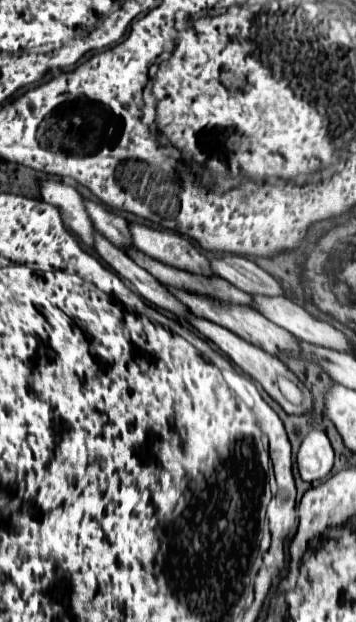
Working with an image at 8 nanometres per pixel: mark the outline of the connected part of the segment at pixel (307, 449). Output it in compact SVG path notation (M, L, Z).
M311 430L301 442L297 454L297 468L305 482L323 480L333 468L333 448L323 430Z

